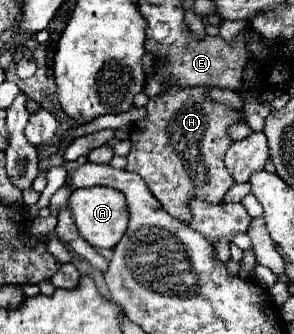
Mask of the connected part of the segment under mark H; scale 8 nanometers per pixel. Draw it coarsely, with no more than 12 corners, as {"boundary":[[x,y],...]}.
{"boundary":[[207,86],[149,98],[127,170],[185,224],[235,184],[225,130]]}

